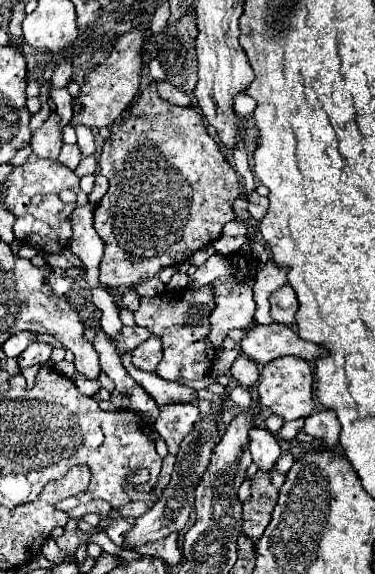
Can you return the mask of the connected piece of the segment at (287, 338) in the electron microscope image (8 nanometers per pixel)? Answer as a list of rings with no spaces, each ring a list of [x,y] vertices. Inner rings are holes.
[[[254,325],[248,335],[240,341],[240,349],[252,361],[266,365],[284,355],[296,355],[304,361],[314,363],[318,357],[326,357],[328,351],[316,343],[308,343],[286,325]]]

